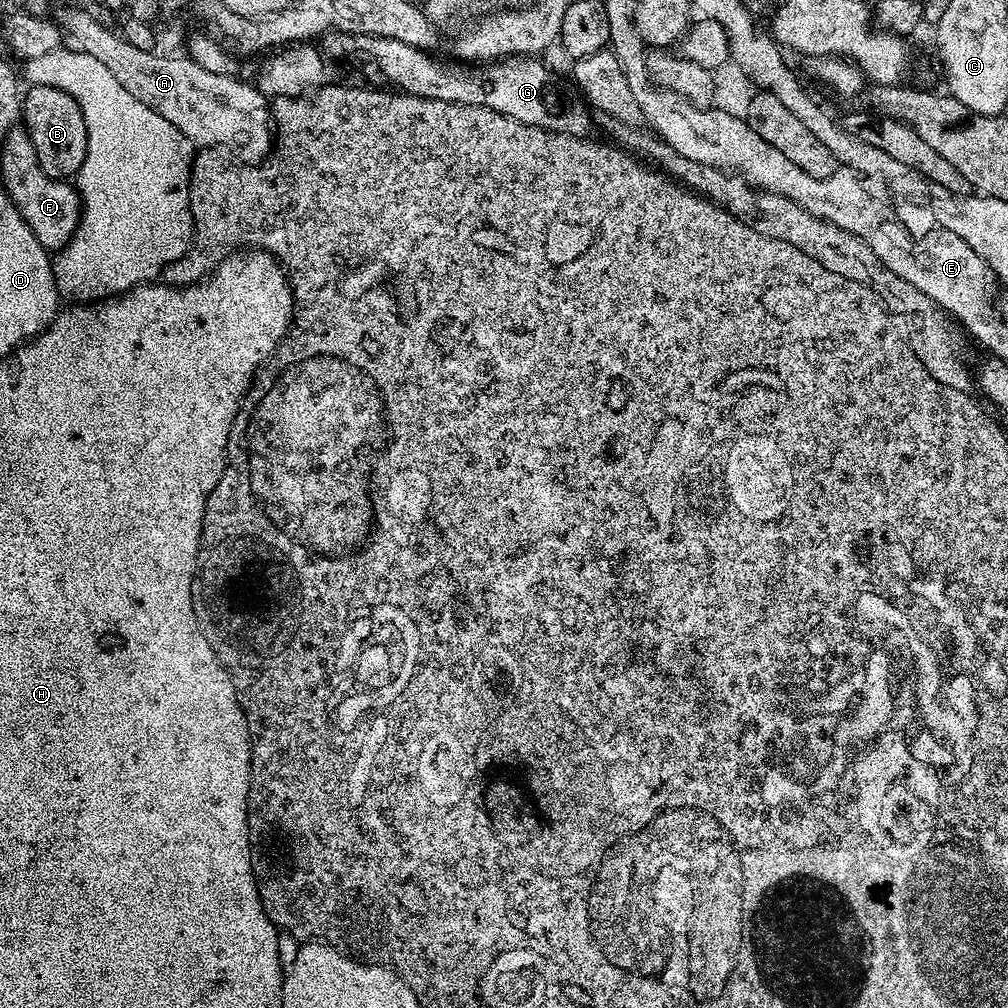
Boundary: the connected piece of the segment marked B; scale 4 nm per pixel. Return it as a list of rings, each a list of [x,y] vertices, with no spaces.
[[[33,84],[23,95],[20,116],[43,172],[52,179],[75,177],[84,161],[85,137],[84,115],[77,100],[57,87]]]

